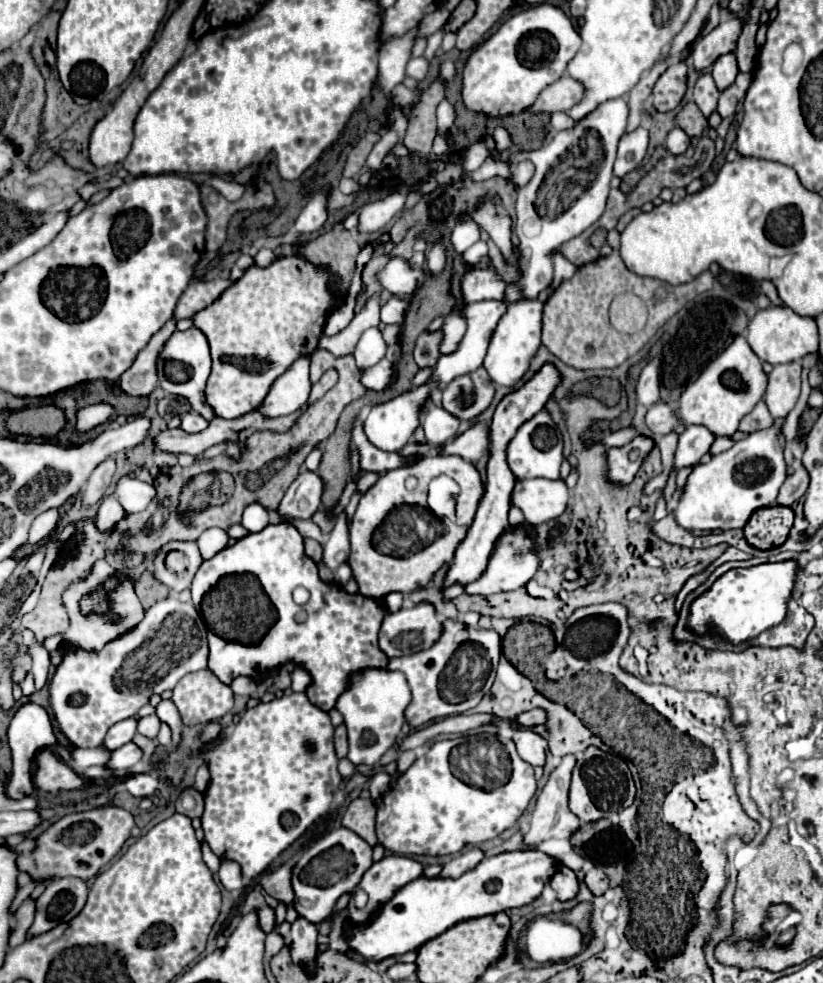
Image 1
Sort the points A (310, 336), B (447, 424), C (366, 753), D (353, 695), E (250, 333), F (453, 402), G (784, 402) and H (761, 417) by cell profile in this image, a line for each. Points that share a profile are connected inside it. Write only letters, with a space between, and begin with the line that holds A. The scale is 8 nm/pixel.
A E
B
C D
F
G
H

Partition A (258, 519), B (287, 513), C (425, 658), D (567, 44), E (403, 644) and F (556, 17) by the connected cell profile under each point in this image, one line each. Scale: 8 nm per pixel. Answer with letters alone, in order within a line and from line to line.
A
B
C
D F
E

